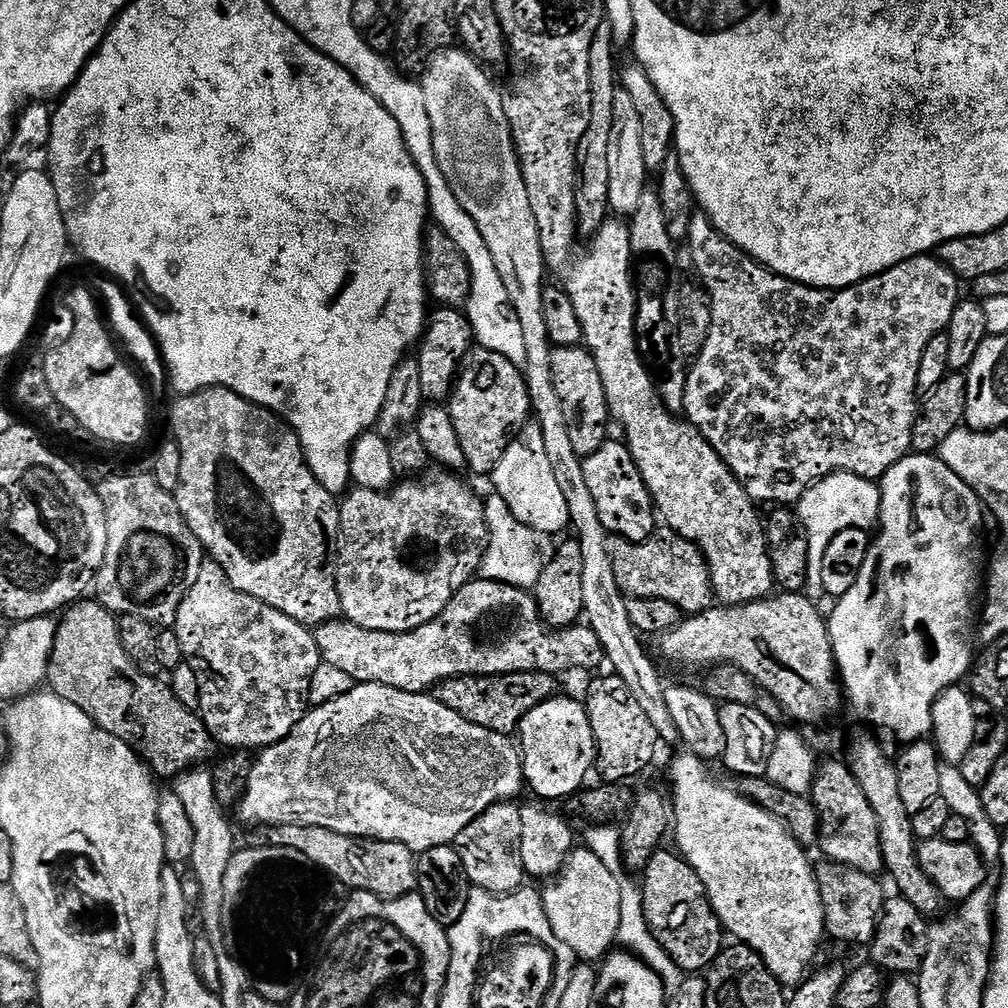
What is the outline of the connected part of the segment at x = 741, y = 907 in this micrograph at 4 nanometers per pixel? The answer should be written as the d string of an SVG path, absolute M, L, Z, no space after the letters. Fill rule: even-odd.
M690 751L683 755L672 764L672 784L676 793L670 796L674 834L676 830L675 847L679 855L698 874L723 931L729 937L736 936L732 938L739 943L753 948L781 985L799 985L809 975L812 959L820 948L820 939L826 936L822 898L813 865L808 865L809 853L800 847L789 828L778 818L762 810L762 806L753 800L746 799L735 787L720 784L719 778L708 769L711 767L699 756Z

